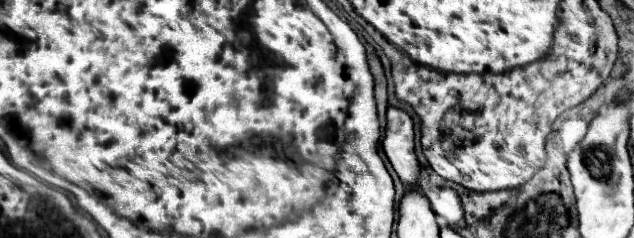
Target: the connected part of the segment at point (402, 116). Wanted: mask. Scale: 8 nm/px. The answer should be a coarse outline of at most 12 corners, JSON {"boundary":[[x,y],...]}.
{"boundary":[[388,108],[384,152],[406,190],[418,186],[414,128],[406,112]]}

